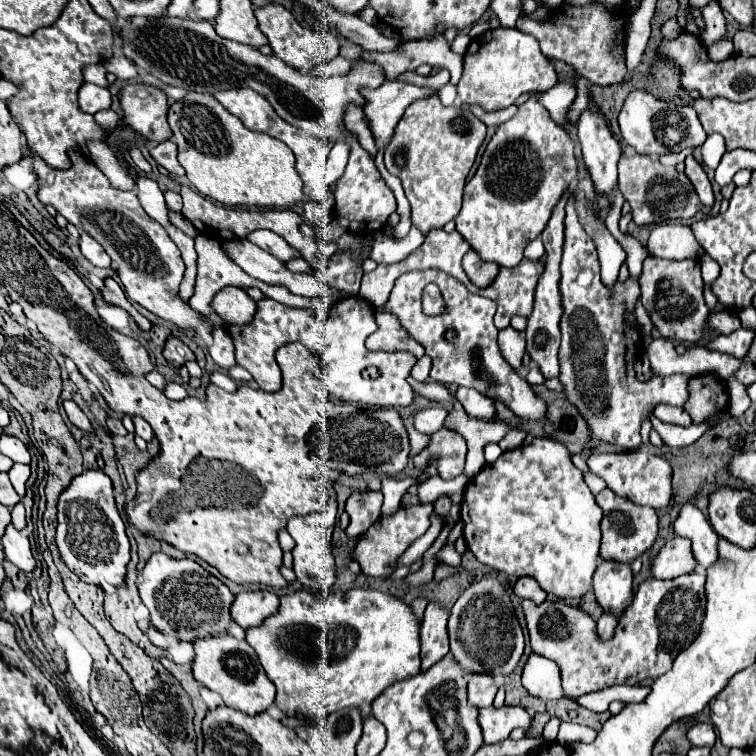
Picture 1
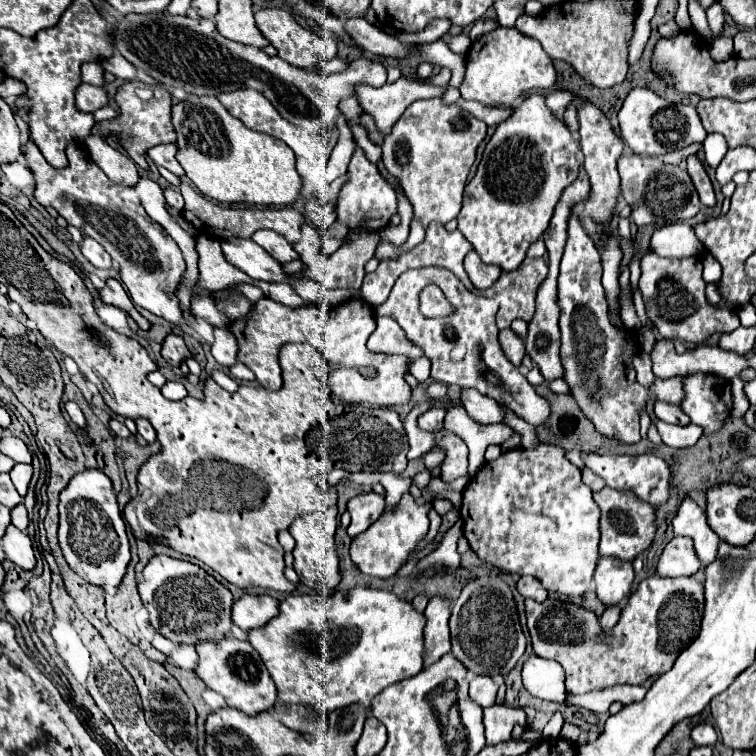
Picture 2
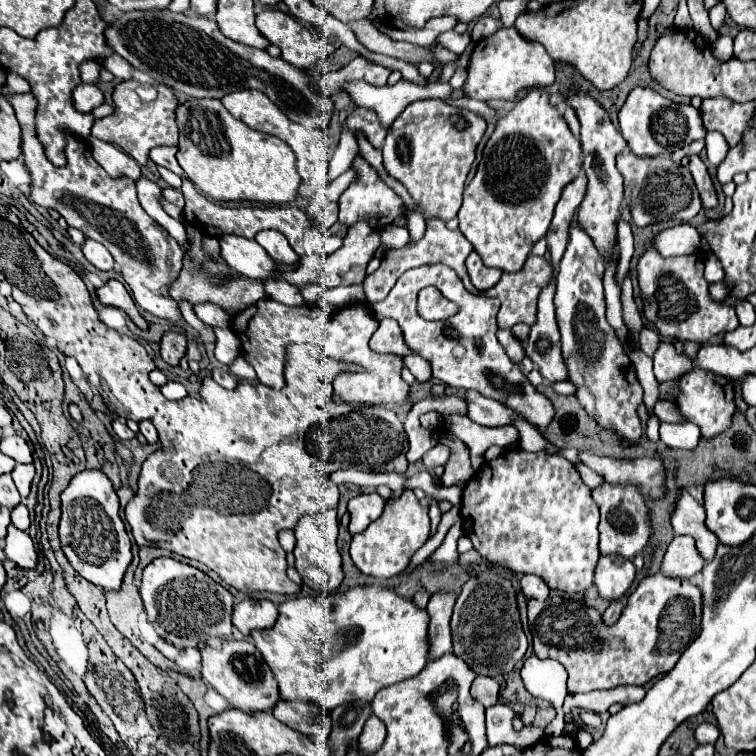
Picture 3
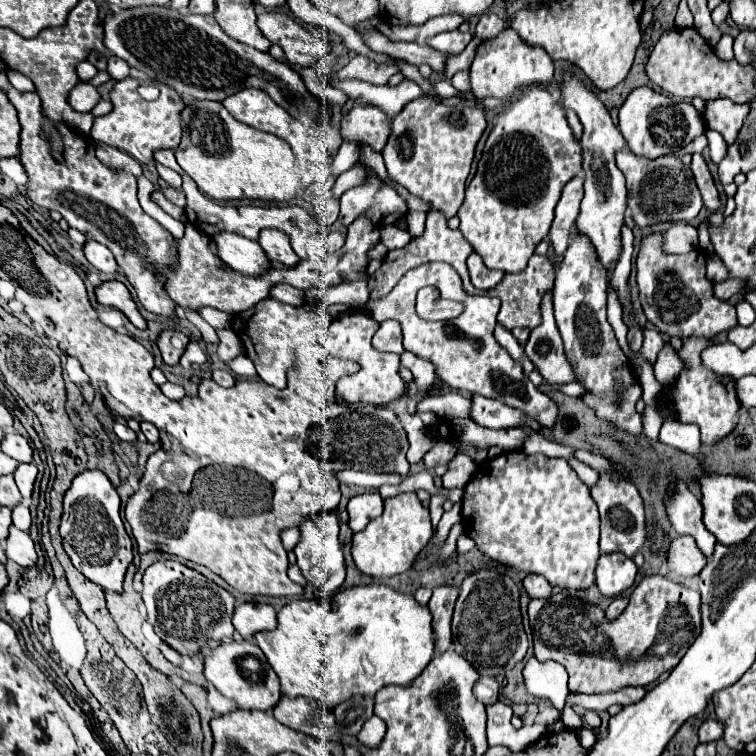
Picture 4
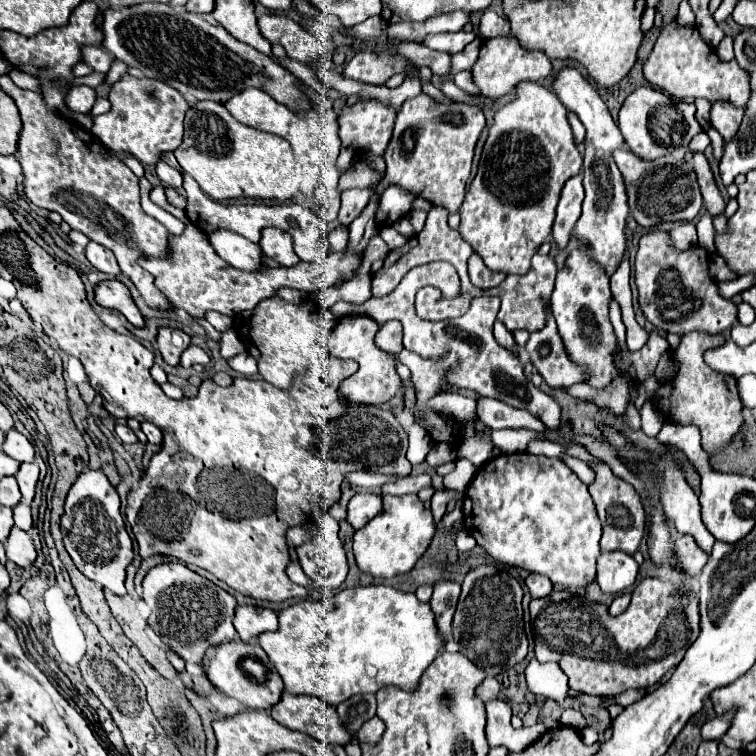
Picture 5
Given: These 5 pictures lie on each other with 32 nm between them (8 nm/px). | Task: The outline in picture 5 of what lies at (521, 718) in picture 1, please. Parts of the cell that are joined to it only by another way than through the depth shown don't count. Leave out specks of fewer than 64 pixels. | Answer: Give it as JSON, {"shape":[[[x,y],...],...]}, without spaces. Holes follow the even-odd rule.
{"shape":[[[496,698],[494,702],[486,704],[488,724],[486,724],[486,738],[490,746],[504,746],[510,752],[520,752],[532,742],[532,728],[516,730],[510,724],[510,704]]]}

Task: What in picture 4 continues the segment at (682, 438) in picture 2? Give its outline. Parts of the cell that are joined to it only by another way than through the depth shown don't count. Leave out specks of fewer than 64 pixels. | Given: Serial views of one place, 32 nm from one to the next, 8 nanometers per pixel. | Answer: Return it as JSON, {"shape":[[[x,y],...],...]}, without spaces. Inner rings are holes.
{"shape":[[[664,422],[660,428],[660,442],[684,450],[684,452],[700,452],[700,430],[694,424],[682,422]]]}

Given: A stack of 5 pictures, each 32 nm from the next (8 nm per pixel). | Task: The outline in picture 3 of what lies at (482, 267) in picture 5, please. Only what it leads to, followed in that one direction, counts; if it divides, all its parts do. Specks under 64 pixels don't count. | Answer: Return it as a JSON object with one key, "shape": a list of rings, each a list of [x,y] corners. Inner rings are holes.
{"shape":[[[470,252],[470,256],[466,258],[466,268],[468,268],[468,274],[470,274],[472,284],[478,290],[492,288],[492,284],[496,284],[500,280],[500,276],[502,276],[502,270],[500,268],[484,266],[484,262],[480,260],[480,256],[476,252]]]}

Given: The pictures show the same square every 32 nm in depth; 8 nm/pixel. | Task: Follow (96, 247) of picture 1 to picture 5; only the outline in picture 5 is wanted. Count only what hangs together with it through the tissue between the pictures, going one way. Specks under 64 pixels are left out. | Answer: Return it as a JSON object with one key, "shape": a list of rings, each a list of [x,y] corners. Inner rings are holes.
{"shape":[[[90,242],[86,246],[86,258],[88,262],[100,270],[100,272],[106,272],[106,274],[114,274],[118,276],[120,274],[120,268],[116,264],[116,258],[112,256],[112,252],[108,248],[104,248],[102,244],[96,244],[96,242]]]}

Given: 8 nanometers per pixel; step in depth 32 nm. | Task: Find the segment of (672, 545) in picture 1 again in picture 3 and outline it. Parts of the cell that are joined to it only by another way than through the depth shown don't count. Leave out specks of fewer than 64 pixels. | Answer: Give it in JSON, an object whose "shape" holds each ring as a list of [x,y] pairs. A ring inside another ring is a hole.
{"shape":[[[674,536],[660,564],[662,574],[672,578],[692,578],[702,568],[704,560],[700,560],[700,554],[696,554],[694,540],[690,536]]]}

